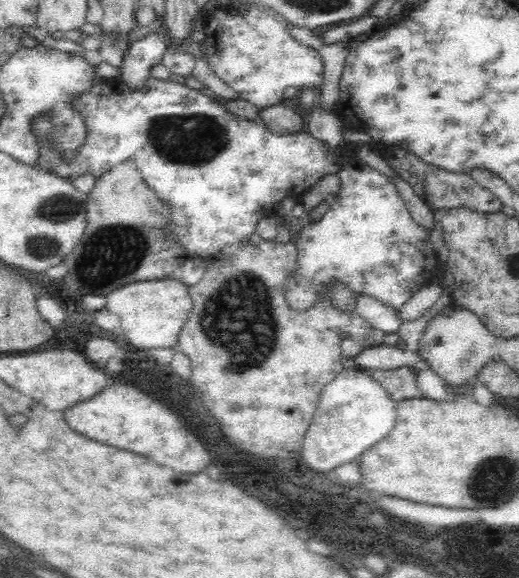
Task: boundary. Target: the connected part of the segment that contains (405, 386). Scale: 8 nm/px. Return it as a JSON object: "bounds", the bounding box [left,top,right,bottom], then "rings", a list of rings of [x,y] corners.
{"bounds":[364,367,424,403],"rings":[[[398,367],[392,371],[364,369],[364,373],[370,379],[376,379],[392,395],[392,399],[398,403],[404,399],[424,399],[424,393],[416,385],[416,375],[408,367]]]}

